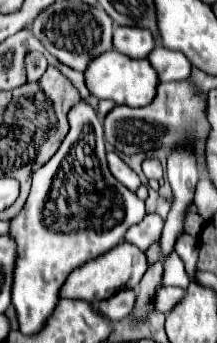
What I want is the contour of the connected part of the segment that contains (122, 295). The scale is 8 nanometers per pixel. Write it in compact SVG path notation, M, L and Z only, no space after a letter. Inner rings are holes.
M123 289L123 291L115 293L113 297L109 297L107 301L97 303L97 309L103 315L107 315L113 323L129 317L133 307L135 307L135 291L131 291L131 289Z

